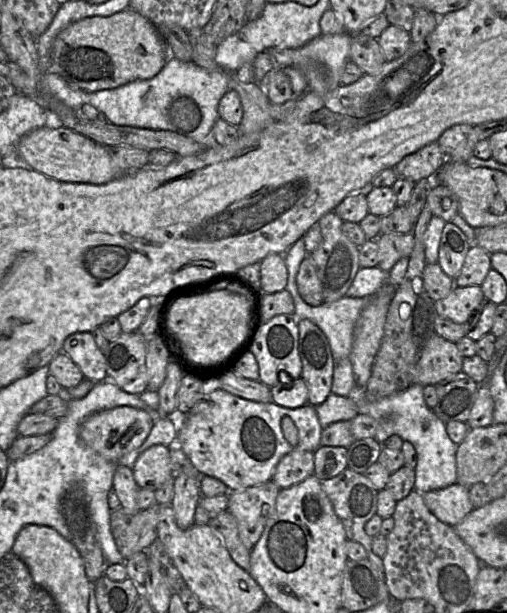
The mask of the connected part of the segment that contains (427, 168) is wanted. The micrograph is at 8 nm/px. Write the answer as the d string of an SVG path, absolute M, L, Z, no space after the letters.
M436 141L407 155L394 169L399 177L417 183L422 180L433 180L446 160L447 155Z

